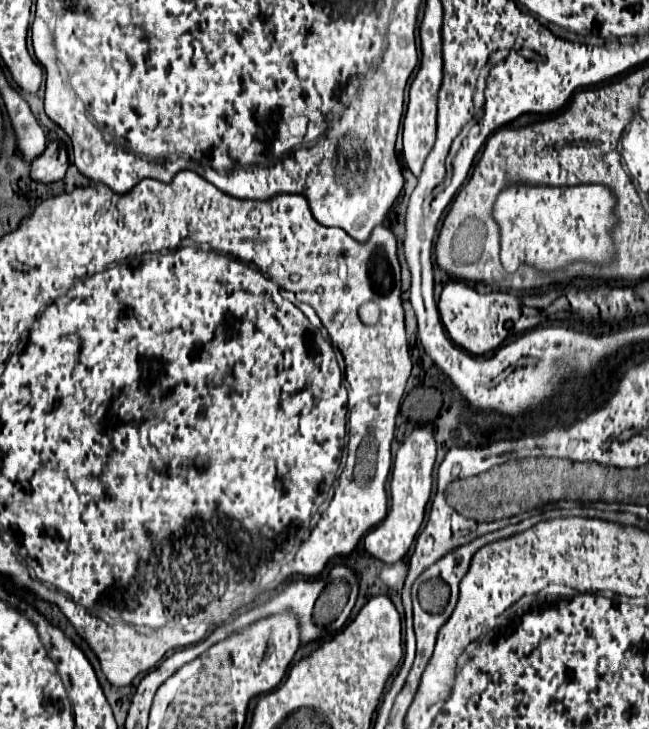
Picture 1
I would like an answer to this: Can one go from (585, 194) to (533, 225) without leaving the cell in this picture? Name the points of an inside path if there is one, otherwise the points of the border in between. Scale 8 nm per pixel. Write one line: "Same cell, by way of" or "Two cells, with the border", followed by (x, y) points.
Same cell, by way of (528, 215)

